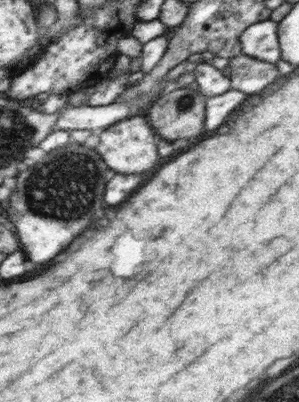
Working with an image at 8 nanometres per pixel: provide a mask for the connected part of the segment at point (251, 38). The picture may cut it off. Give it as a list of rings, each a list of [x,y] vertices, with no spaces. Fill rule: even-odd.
[[[268,19],[253,23],[242,30],[238,41],[240,51],[254,59],[264,60],[267,63],[277,63],[280,49],[277,41],[277,23]]]

